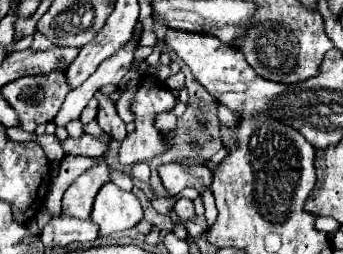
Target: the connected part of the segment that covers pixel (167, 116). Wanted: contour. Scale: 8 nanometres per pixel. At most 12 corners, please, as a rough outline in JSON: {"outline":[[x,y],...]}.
{"outline":[[171,113],[157,114],[154,125],[159,130],[172,131],[177,117]]}

